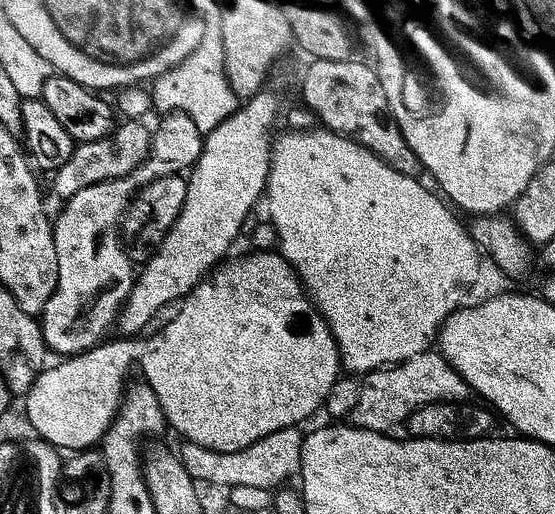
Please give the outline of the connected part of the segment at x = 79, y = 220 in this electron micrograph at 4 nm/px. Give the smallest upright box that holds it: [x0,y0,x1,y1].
[41,113,205,355]

